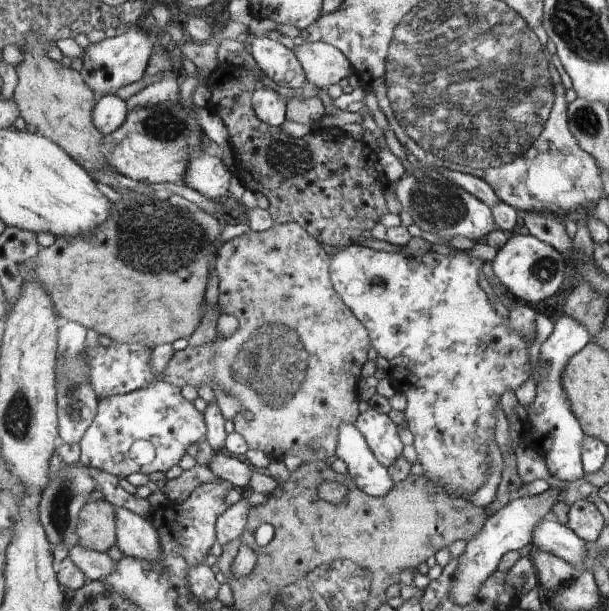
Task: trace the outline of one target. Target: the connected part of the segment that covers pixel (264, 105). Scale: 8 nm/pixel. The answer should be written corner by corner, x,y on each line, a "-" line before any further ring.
258,88
252,98
256,115
267,124
274,127
282,127
286,122
287,102
278,92
269,88

